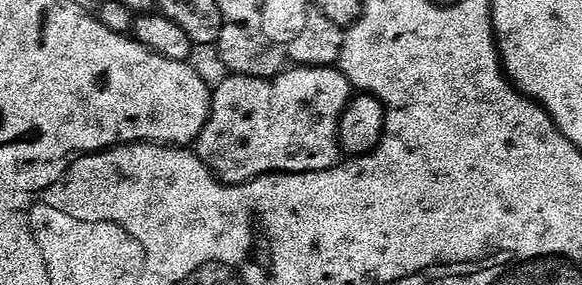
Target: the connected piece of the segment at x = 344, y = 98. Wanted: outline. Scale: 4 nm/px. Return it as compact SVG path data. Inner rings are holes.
M301 66L283 71L275 78L246 78L244 74L231 74L220 84L214 87L211 96L211 111L207 117L205 128L199 133L194 150L203 161L208 170L225 186L243 186L252 182L255 178L263 178L267 174L312 174L313 172L325 172L340 165L341 151L339 149L339 121L345 112L345 108L351 103L353 87L351 81L343 75L343 71L330 66Z

